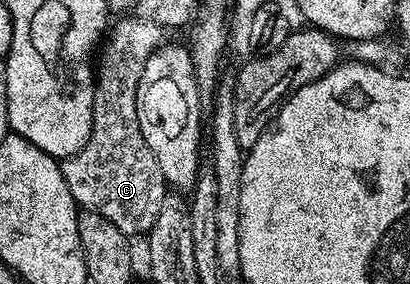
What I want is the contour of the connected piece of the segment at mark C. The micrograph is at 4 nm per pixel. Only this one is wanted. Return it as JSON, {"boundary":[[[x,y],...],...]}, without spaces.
{"boundary":[[[130,17],[119,18],[122,20],[109,28],[108,42],[101,48],[102,60],[96,63],[94,110],[88,141],[74,155],[61,160],[60,174],[66,182],[66,191],[72,193],[81,210],[95,211],[100,213],[100,217],[108,217],[108,221],[128,237],[142,237],[150,232],[152,225],[156,225],[156,213],[160,213],[160,204],[168,194],[168,188],[156,157],[152,157],[152,149],[148,149],[148,141],[144,141],[144,133],[140,133],[140,121],[136,117],[136,89],[144,61],[155,47],[162,46],[164,42],[164,28],[137,17],[126,18]]]}

